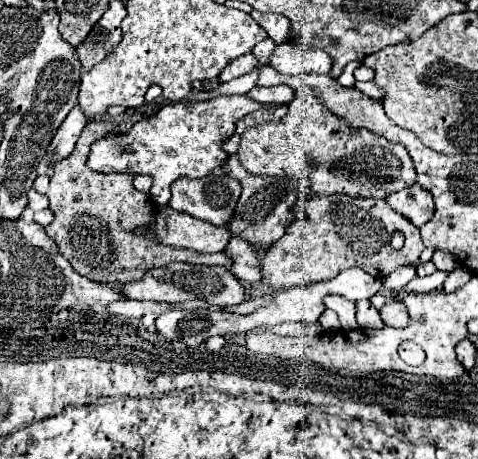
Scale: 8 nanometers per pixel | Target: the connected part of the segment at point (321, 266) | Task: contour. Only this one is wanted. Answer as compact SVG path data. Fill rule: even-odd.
M418 183L410 185L410 189L392 193L386 201L372 197L356 199L344 193L316 195L313 191L306 200L302 194L302 199L292 207L292 213L296 215L292 225L262 259L262 283L272 291L290 289L294 285L310 285L314 281L328 281L348 267L362 267L372 277L384 279L404 263L418 265L418 257L424 251L418 227L432 217L434 201L432 193L422 189ZM394 231L402 231L406 235L406 245L400 251L390 247L390 235Z

